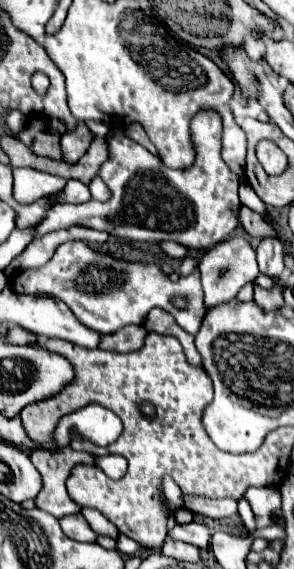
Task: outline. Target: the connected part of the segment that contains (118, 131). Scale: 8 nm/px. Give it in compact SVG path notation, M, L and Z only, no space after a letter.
M198 112L192 118L190 126L192 144L196 152L196 160L190 168L184 170L170 170L164 164L160 164L160 158L150 154L144 146L130 140L122 128L114 128L112 136L108 140L108 160L102 164L98 176L104 180L108 190L112 192L108 202L96 202L90 200L86 204L56 204L50 208L48 216L36 226L36 238L46 236L48 232L60 230L60 228L72 228L72 226L84 226L84 228L96 228L110 232L112 236L126 238L126 240L176 240L178 244L194 250L208 250L214 244L226 240L240 224L240 200L238 200L238 176L224 164L220 156L220 138L222 138L222 122L216 112Z

